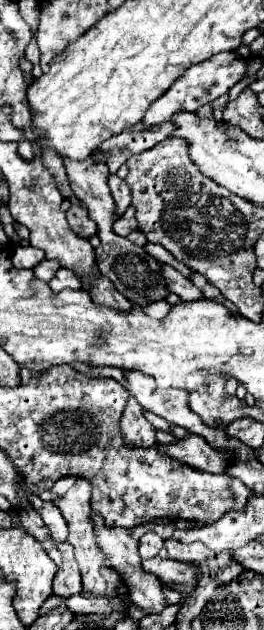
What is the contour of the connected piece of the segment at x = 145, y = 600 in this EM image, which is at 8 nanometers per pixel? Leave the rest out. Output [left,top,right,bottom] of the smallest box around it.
[92,514,175,614]

